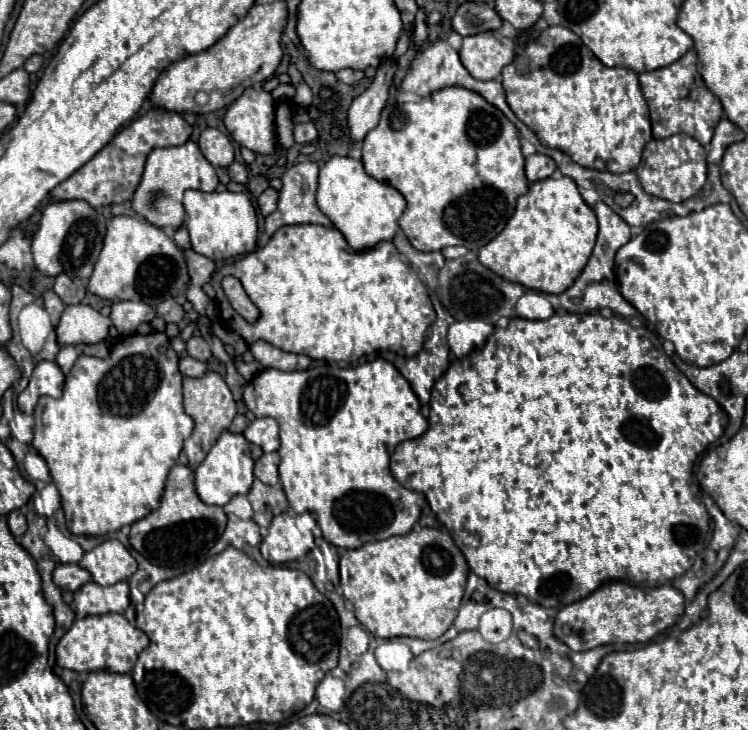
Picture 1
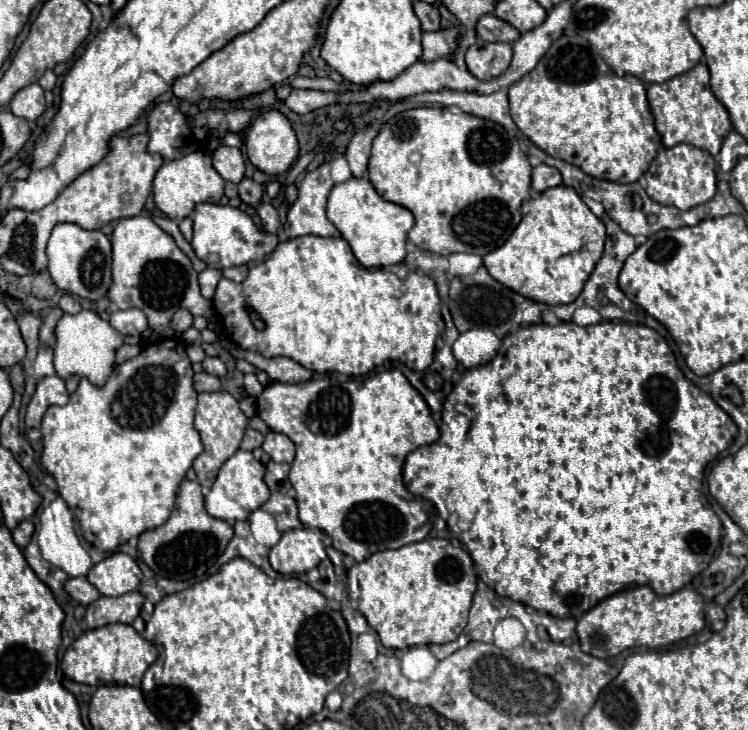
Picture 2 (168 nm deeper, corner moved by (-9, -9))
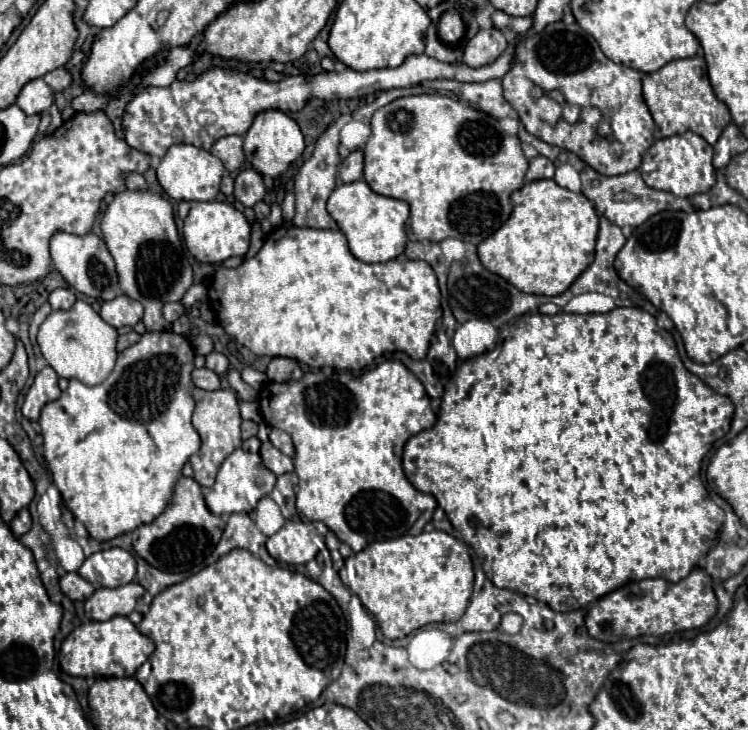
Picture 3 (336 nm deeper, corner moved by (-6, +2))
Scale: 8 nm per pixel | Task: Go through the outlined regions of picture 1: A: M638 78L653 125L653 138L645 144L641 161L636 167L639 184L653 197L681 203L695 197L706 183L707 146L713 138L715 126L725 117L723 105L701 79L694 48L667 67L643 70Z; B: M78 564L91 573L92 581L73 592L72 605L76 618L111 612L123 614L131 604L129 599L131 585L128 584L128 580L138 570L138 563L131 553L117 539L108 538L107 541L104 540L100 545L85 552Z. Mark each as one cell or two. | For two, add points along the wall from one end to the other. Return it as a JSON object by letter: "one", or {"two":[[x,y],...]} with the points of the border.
{"A":{"two":[[653,138],[664,138],[671,134],[684,132],[696,138],[706,147]]},"B":{"two":[[92,581],[94,580],[104,585],[112,584],[119,580],[127,582]]}}

